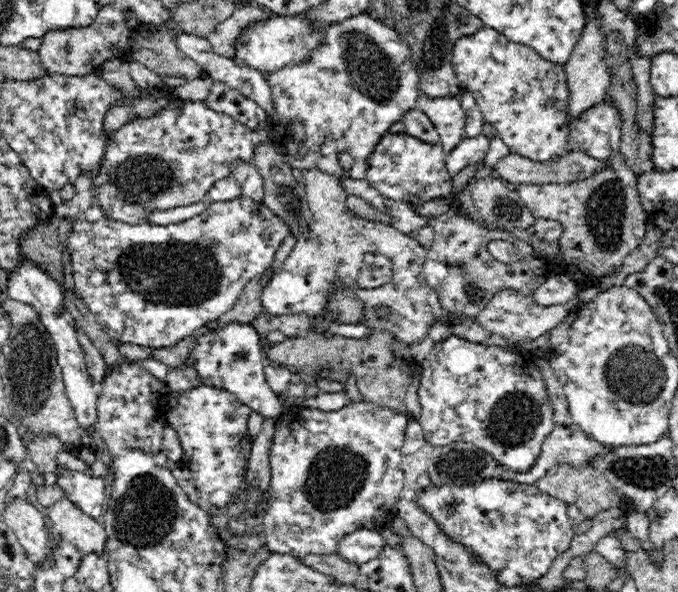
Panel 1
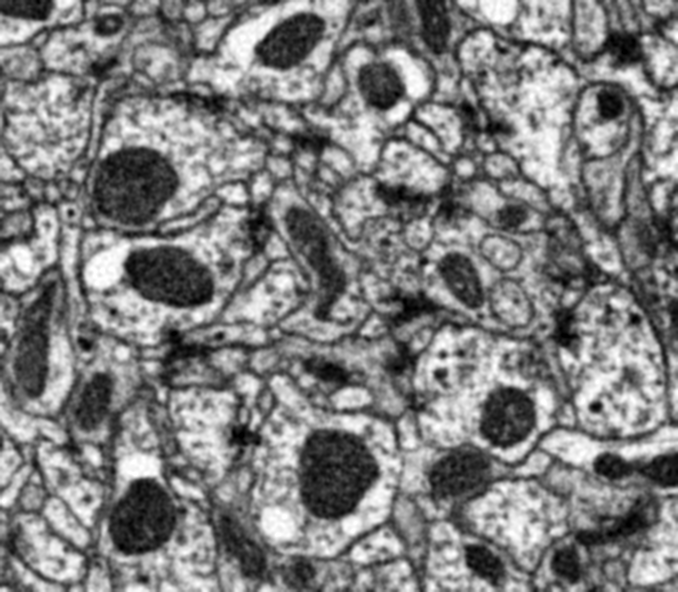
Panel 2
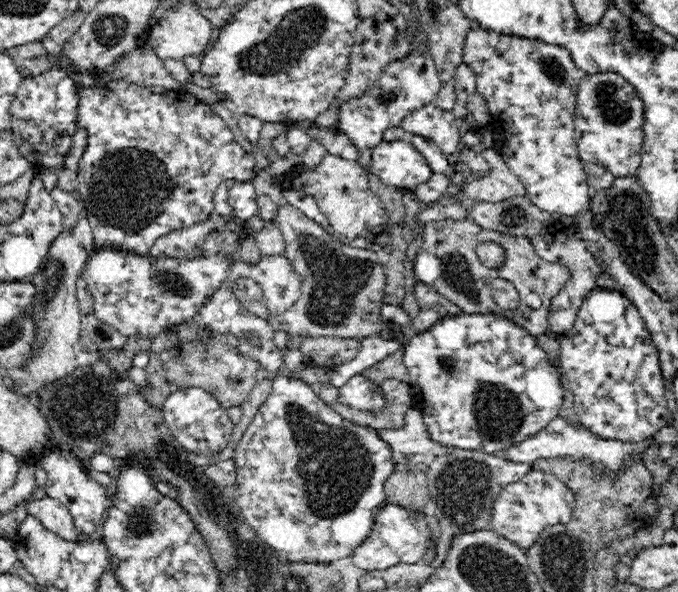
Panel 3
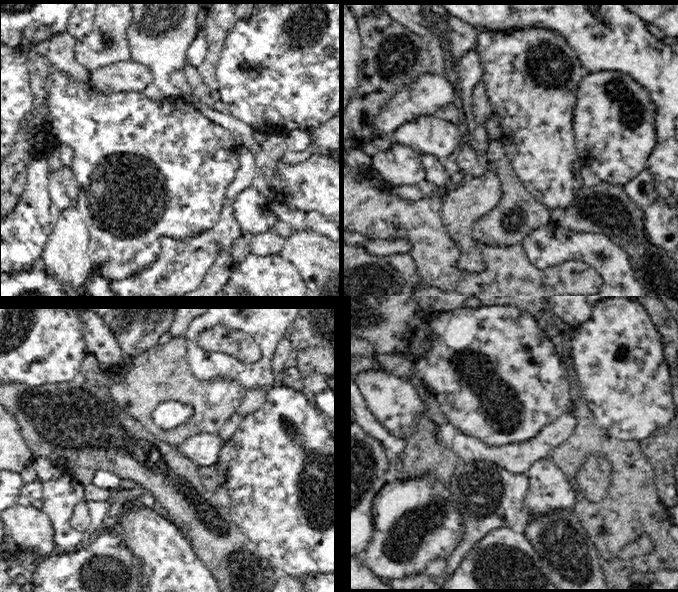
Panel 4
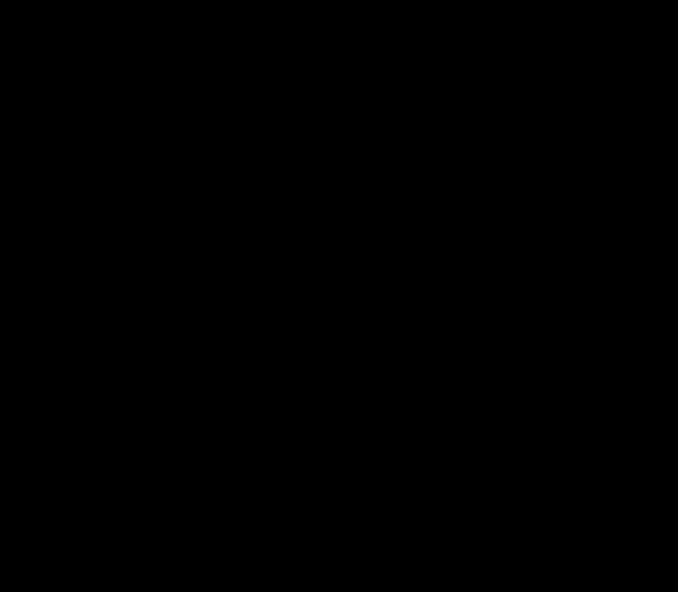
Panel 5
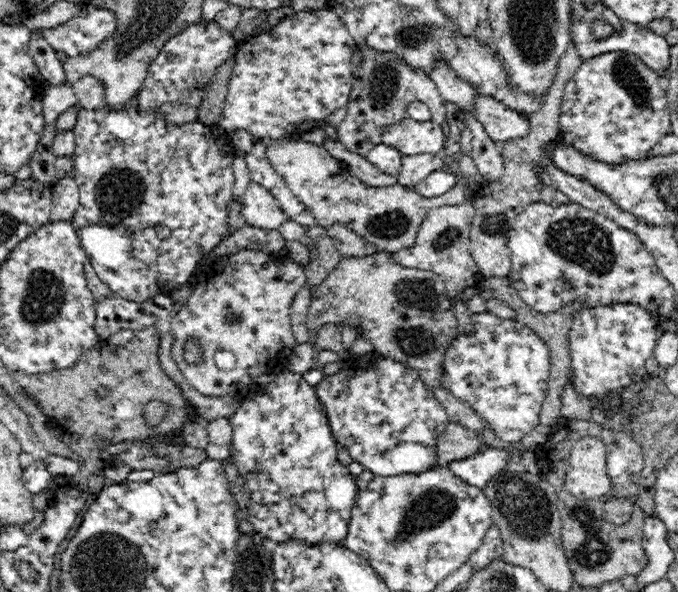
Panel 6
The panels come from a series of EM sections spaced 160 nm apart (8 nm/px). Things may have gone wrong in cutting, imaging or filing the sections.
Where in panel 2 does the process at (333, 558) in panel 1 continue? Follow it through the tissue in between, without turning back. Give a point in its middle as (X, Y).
(331, 578)

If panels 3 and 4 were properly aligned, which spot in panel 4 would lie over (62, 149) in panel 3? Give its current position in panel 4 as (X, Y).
(63, 153)

